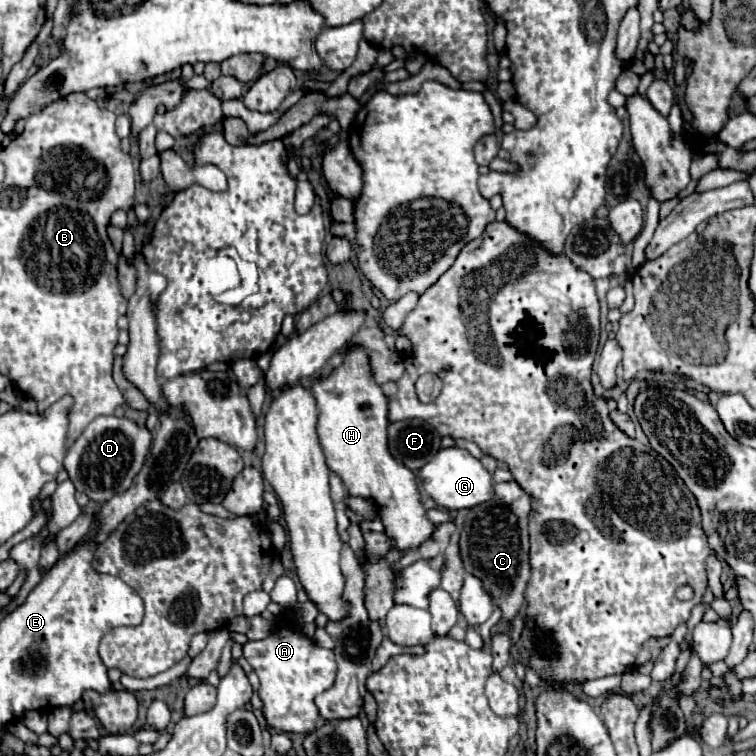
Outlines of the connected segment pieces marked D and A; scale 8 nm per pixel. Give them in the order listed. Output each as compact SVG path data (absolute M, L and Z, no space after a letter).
M114 415L96 417L68 449L64 467L78 491L86 493L92 501L106 503L132 485L132 479L144 465L144 459L150 451L150 443L152 433L146 429L146 425L138 425L132 419Z
M288 625L288 627L272 631L264 639L246 641L242 645L242 655L246 657L246 661L252 665L252 669L256 671L256 675L260 679L260 697L264 701L262 713L264 713L268 725L276 731L286 731L286 733L288 731L310 733L312 729L316 729L316 721L318 721L320 713L318 713L318 707L314 705L314 697L334 685L334 679L336 679L334 653L328 651L328 649L318 647L312 639L306 639L304 635L300 635L294 625Z

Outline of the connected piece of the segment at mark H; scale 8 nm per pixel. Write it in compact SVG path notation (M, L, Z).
M348 349L344 365L334 369L328 379L318 377L312 393L320 409L318 437L328 467L342 477L350 495L372 497L380 505L380 519L386 527L386 535L396 539L398 549L418 547L436 527L426 517L414 473L404 469L404 465L388 453L388 399L370 373L370 361L364 349Z

